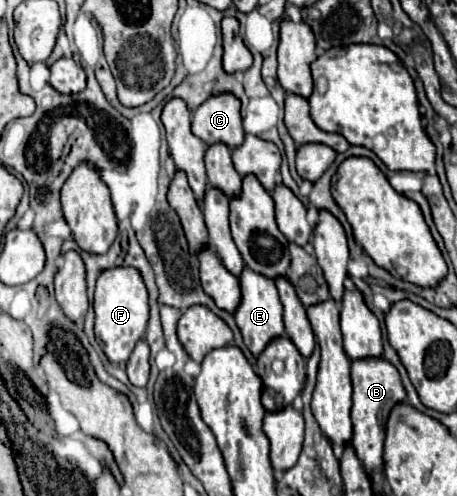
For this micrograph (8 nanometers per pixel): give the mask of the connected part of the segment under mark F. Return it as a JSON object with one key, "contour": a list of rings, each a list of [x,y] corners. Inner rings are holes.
{"contour":[[[112,268],[100,274],[94,290],[94,312],[96,312],[94,334],[100,350],[112,364],[116,366],[126,364],[148,324],[148,292],[138,270]]]}

